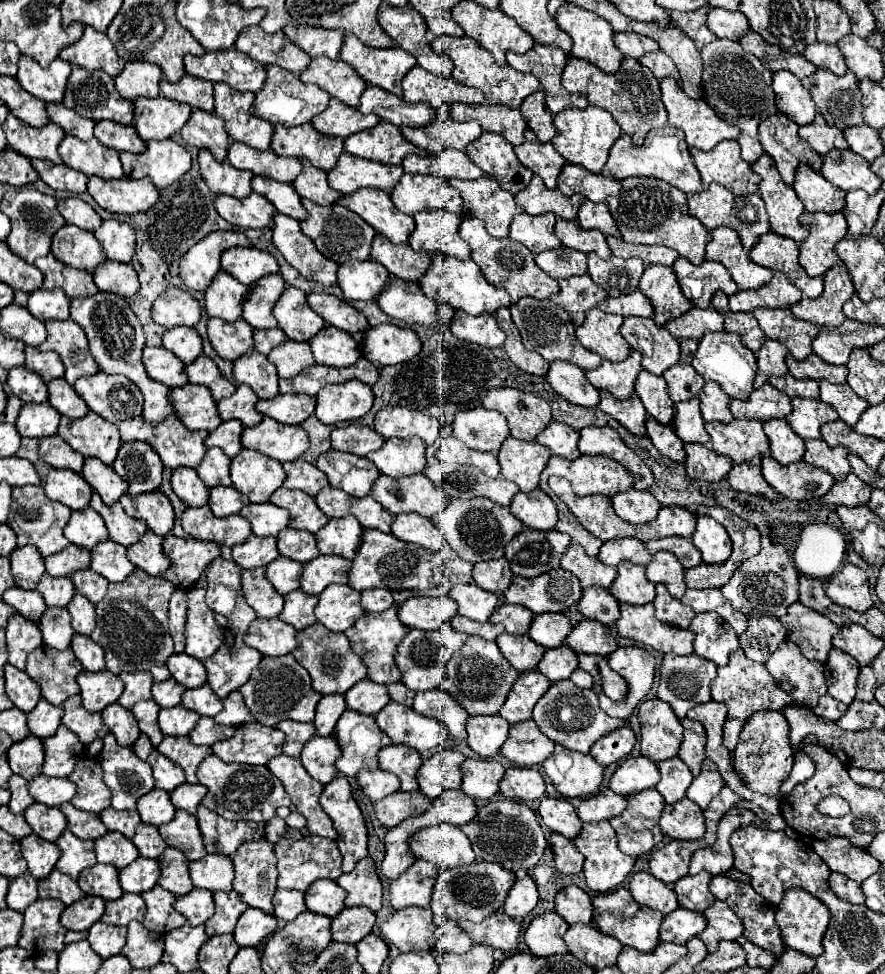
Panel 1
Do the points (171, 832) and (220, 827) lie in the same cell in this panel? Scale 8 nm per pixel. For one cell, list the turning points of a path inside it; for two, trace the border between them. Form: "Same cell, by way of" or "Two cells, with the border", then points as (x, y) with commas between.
Two cells, with the border (195, 815), (202, 835), (204, 848), (207, 853)

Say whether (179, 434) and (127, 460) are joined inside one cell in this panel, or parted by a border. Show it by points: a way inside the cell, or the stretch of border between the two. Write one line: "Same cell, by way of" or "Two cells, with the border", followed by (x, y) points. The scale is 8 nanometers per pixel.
Two cells, with the border (123, 443), (139, 442), (149, 444), (149, 447), (152, 447), (160, 455), (160, 458), (163, 462), (163, 467)

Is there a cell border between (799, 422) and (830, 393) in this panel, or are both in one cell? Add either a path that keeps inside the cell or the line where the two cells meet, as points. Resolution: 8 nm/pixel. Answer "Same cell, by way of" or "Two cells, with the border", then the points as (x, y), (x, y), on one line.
Two cells, with the border (819, 399), (823, 400), (826, 404), (830, 404), (830, 406), (832, 406), (832, 408), (834, 408), (834, 410), (837, 412), (839, 419)

